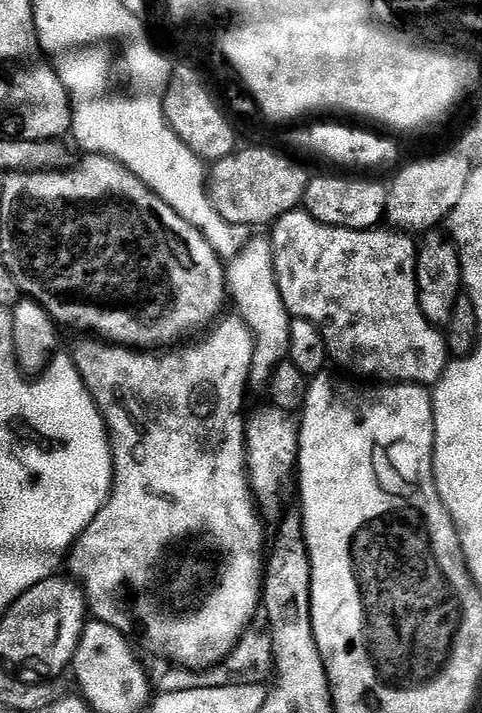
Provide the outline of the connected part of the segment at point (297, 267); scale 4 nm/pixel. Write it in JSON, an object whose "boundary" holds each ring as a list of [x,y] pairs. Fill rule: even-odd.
{"boundary":[[[304,218],[300,226],[294,229],[290,234],[290,254],[284,252],[282,254],[273,255],[273,273],[276,277],[276,285],[279,288],[279,296],[283,300],[286,308],[292,308],[289,317],[298,319],[306,319],[312,321],[317,326],[322,326],[322,336],[326,341],[327,351],[338,363],[344,368],[349,368],[352,372],[357,372],[360,376],[377,376],[380,382],[399,382],[401,384],[412,383],[432,386],[443,377],[445,369],[450,363],[450,355],[448,356],[448,344],[443,332],[437,325],[432,324],[428,320],[428,315],[422,310],[421,304],[424,302],[424,289],[416,285],[416,268],[436,268],[438,262],[430,262],[428,256],[432,256],[434,252],[430,252],[428,241],[439,242],[446,238],[443,231],[429,231],[427,240],[423,241],[418,248],[411,235],[404,231],[395,231],[390,228],[375,229],[357,229],[348,227],[338,227],[336,224],[324,224],[320,220]]]}

